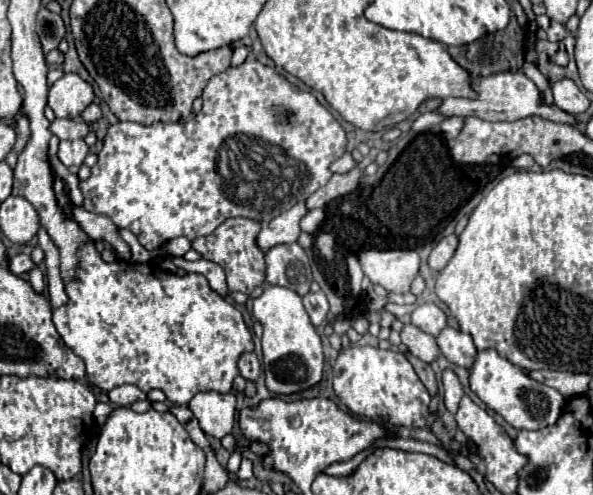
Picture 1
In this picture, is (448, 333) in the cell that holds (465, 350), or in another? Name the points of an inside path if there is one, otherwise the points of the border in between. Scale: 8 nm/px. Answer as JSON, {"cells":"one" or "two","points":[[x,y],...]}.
{"cells":"one","points":[[465,347]]}

